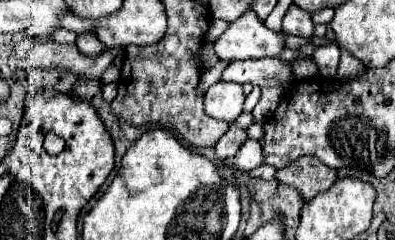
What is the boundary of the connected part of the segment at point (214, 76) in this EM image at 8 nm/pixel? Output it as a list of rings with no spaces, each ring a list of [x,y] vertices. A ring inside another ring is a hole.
[[[219,60],[216,65],[201,75],[198,88],[201,91],[207,91],[208,88],[220,81],[221,73],[231,60]]]

